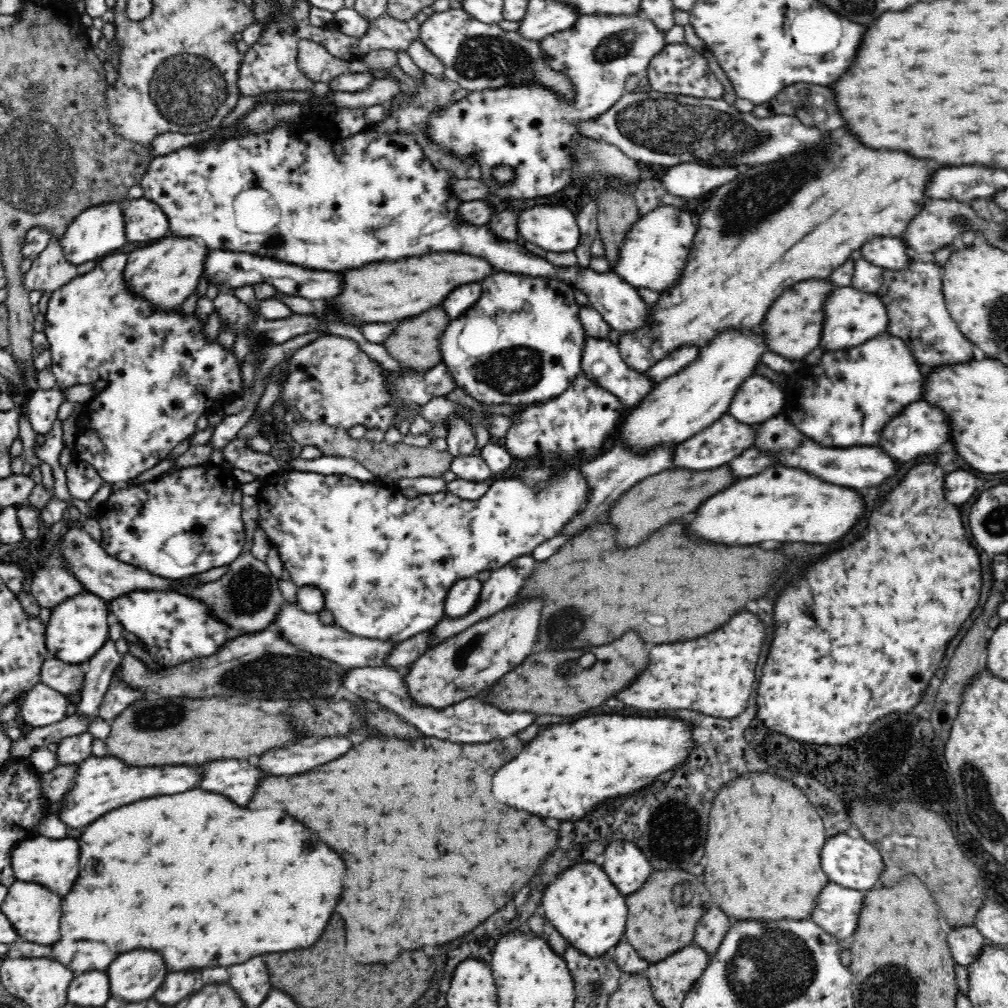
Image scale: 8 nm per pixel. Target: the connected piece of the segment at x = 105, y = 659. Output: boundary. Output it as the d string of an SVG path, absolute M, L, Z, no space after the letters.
M110 639L90 658L90 669L84 675L84 690L76 714L98 717L106 689L111 676L122 662L123 655L119 654Z

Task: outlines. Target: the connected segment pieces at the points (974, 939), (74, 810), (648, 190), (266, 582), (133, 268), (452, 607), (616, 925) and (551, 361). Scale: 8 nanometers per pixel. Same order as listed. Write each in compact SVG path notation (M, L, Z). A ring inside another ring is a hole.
M975 926L970 928L956 928L948 936L950 942L950 951L955 965L958 965L968 971L970 966L980 958L988 941L978 932Z
M108 756L108 758L90 757L80 763L76 784L72 792L64 798L65 807L57 813L62 822L72 828L80 828L84 824L92 824L100 816L112 812L114 808L132 804L142 798L180 794L192 788L198 788L204 774L192 766L128 766L124 760Z
M652 177L644 182L638 182L632 197L638 208L639 219L661 207L673 207L678 210L686 208L686 198L668 192L662 178Z
M246 548L246 554L239 556L230 565L231 569L228 573L218 580L202 583L200 588L194 590L194 596L190 597L206 600L206 604L212 606L212 610L216 612L216 616L220 616L220 619L226 620L226 623L230 625L230 628L256 633L273 627L274 620L278 618L278 612L282 610L282 606L287 602L276 583L278 582L278 578L272 575L266 562L259 561L252 557L252 554L248 554L248 548Z
M170 235L156 241L156 244L142 245L140 250L130 252L124 272L126 282L129 283L136 295L162 307L173 309L182 306L184 300L197 290L200 278L204 274L204 264L208 258L208 246L200 240L188 236Z
M477 577L466 578L456 581L456 584L449 588L444 602L444 613L447 618L466 618L480 600L483 582Z
M594 862L574 866L556 878L544 892L544 912L549 923L574 950L590 959L602 959L624 940L627 922L626 897Z
M496 272L482 282L482 298L464 316L454 320L441 337L442 362L456 377L458 387L486 404L529 405L564 392L582 373L582 354L590 336L580 321L574 284L545 278Z

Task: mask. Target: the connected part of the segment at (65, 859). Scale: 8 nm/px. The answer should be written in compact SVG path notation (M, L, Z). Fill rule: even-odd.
M42 835L22 840L12 850L12 870L16 873L17 879L38 883L56 893L60 898L64 898L72 890L72 884L76 884L76 876L80 874L78 840L68 836L52 840Z

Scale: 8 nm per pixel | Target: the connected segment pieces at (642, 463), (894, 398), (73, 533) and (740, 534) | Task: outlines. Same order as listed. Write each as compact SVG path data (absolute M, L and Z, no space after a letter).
M626 443L611 444L608 451L584 466L580 466L582 475L588 480L588 489L590 489L590 500L586 504L586 510L582 514L578 514L566 528L562 534L566 534L580 528L584 524L593 522L600 516L606 506L620 498L630 488L639 484L642 480L660 474L664 470L674 469L674 452L676 445L672 443L660 443L652 445L643 451L636 451L634 447L626 445Z
M888 332L868 340L864 344L848 350L830 350L825 352L816 366L808 366L802 374L788 378L784 388L784 398L788 410L782 410L788 416L792 426L802 434L812 438L816 444L826 448L850 448L850 446L874 446L882 440L884 426L898 416L909 404L924 399L926 376L920 370L920 362L912 355L912 350L904 340Z
M69 526L68 532L60 543L62 543L62 555L68 561L68 567L74 571L74 575L80 579L88 592L99 596L103 600L112 602L112 600L116 600L120 596L126 596L130 592L146 592L146 590L148 592L152 592L152 590L156 592L184 592L184 590L178 589L186 584L184 579L169 579L124 564L106 554L101 549L99 542L94 541L82 528Z
M772 466L770 470L750 476L734 484L726 492L710 498L690 530L706 540L726 544L758 544L758 542L804 542L804 544L834 544L842 540L862 518L866 510L864 498L836 484L800 472L796 468Z

